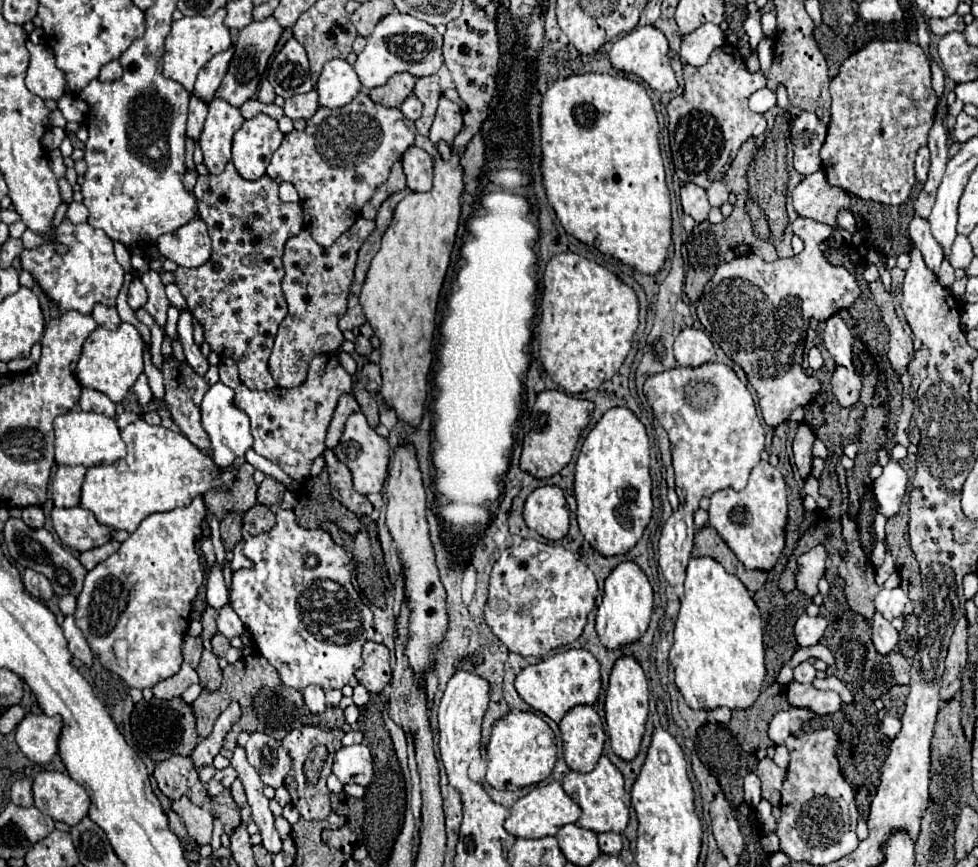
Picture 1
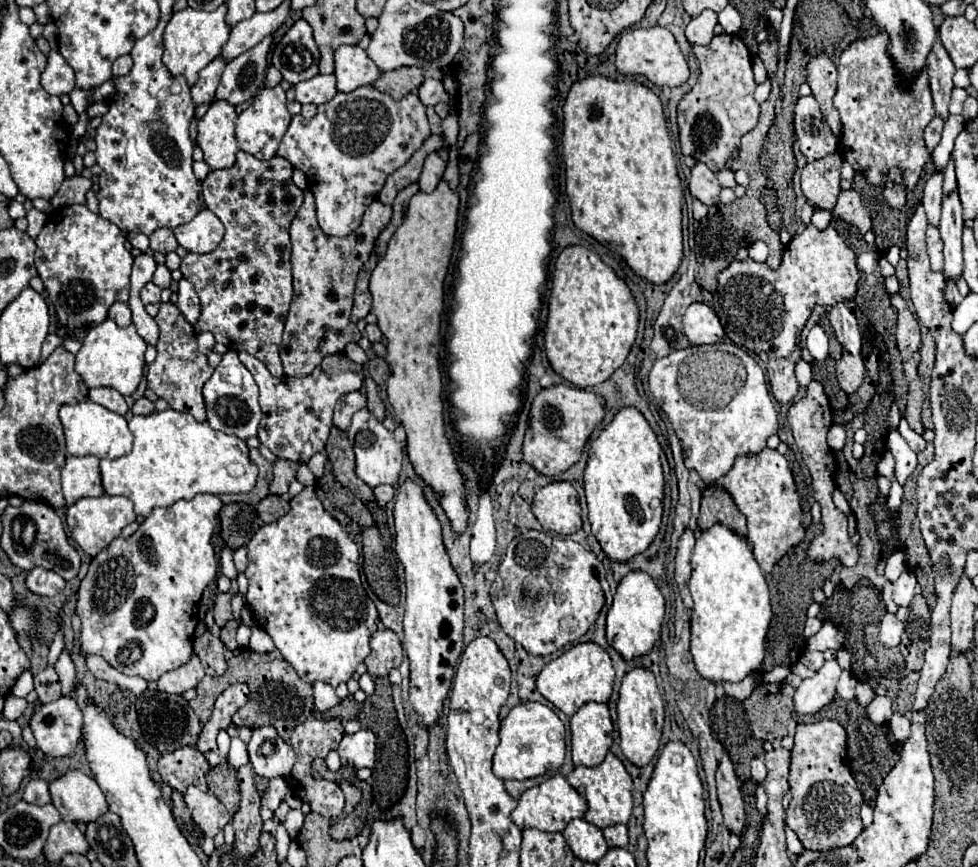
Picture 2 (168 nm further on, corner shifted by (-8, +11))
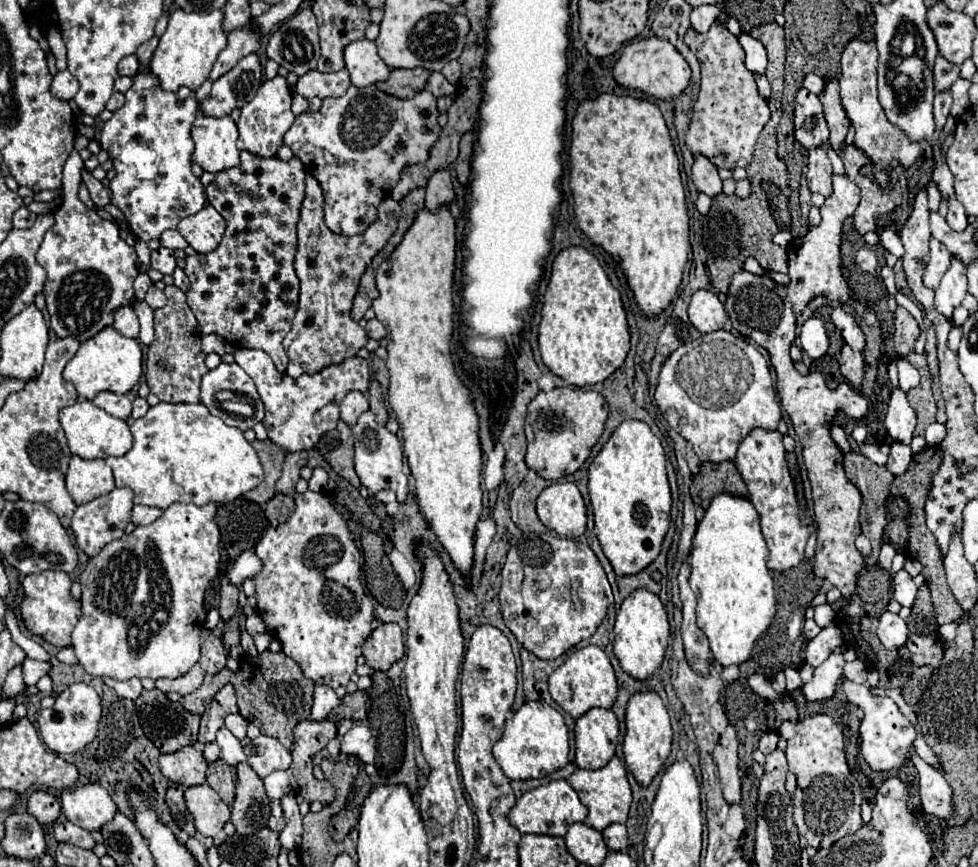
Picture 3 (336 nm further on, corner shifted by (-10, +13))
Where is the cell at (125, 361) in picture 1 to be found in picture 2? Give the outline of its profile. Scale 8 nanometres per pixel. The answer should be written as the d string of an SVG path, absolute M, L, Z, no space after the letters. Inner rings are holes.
M104 319L104 323L88 329L88 335L82 341L82 349L76 353L74 369L88 387L112 387L122 395L132 395L142 381L146 347L146 341L138 335L134 325L122 329L112 319Z

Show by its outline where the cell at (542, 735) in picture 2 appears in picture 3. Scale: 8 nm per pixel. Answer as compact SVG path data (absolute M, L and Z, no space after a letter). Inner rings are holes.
M526 701L510 719L506 719L504 735L494 745L494 757L510 781L540 779L568 763L568 727L564 717L542 701Z

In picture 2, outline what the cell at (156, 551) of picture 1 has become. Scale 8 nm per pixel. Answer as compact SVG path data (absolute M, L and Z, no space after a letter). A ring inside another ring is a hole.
M196 495L190 501L180 499L180 501L176 501L170 507L158 507L140 523L140 527L138 527L138 531L134 535L130 535L128 539L124 539L124 537L114 539L106 549L102 549L92 559L88 575L80 583L78 603L76 603L76 613L82 619L82 637L80 637L80 641L82 641L82 653L84 655L86 653L102 655L120 673L124 673L124 675L138 675L138 677L142 677L146 681L150 681L150 679L156 681L162 673L172 671L172 669L184 665L192 657L192 637L194 637L194 629L196 629L196 623L198 623L198 601L202 597L204 587L218 575L218 559L214 555L210 539L212 539L212 533L214 533L214 529L218 525L218 511L220 511L220 507L222 507L222 501L216 495Z

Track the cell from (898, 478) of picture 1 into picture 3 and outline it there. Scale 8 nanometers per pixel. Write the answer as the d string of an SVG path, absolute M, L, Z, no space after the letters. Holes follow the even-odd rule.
M894 387L890 393L888 413L886 413L884 425L886 425L892 441L900 441L900 443L910 445L912 431L916 427L916 413L910 407L906 393L900 387Z

